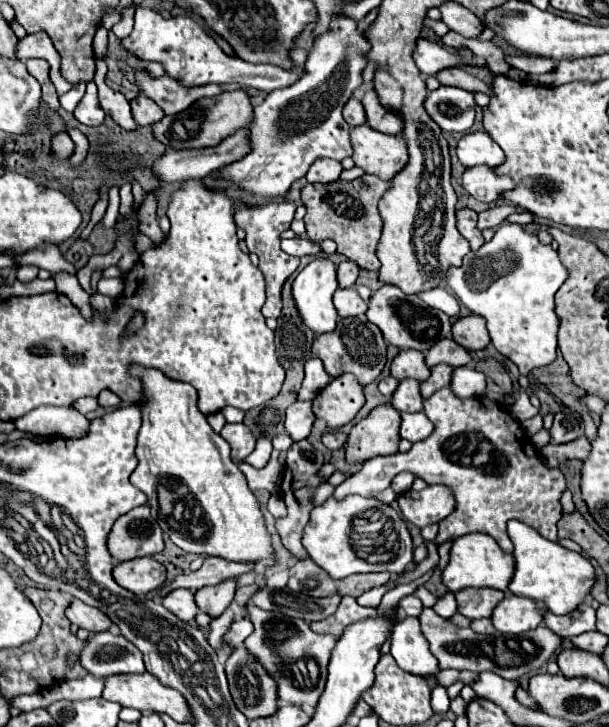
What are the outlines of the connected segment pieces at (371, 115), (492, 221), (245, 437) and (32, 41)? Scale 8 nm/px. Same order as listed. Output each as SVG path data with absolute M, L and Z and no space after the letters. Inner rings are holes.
M370 89L362 95L362 105L364 105L364 111L366 111L366 123L380 131L380 133L386 133L386 135L398 135L400 129L402 129L402 121L398 119L396 113L384 109L380 103L378 103L378 95Z
M496 205L494 209L486 209L478 215L478 229L484 231L484 229L492 229L492 227L498 227L510 213L522 213L526 209L522 207L514 207L514 205Z
M226 423L224 429L220 431L220 435L232 447L232 461L234 463L244 461L254 451L256 439L252 437L250 429L246 425L242 425L242 423Z
M34 33L34 35L26 35L16 49L16 55L24 61L28 57L40 57L44 61L50 63L50 79L58 91L58 95L64 95L72 88L72 84L66 81L60 73L61 58L50 37L46 33Z

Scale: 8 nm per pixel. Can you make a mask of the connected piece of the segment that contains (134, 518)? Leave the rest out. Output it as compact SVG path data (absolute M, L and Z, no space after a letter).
M140 505L118 517L108 535L108 551L116 563L144 555L156 555L162 549L162 529L152 519L148 505Z

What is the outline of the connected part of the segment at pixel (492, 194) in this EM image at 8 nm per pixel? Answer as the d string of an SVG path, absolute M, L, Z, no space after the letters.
M488 165L472 167L462 173L462 187L476 199L484 203L494 203L500 199L502 191L514 189L510 177L498 177Z

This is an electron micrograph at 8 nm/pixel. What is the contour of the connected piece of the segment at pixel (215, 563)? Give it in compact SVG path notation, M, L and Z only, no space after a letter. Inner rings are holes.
M208 557L204 561L204 565L194 571L194 573L182 573L174 579L172 585L164 585L160 587L160 595L166 595L172 589L178 587L186 587L186 589L200 589L206 585L216 585L224 579L236 579L242 573L254 571L256 565L244 565L244 563L236 563L236 561L224 561L222 557Z

